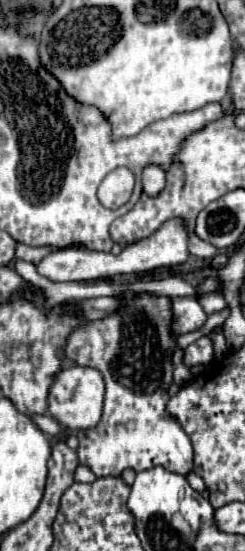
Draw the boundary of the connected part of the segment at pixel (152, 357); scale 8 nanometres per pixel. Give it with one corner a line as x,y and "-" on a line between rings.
134,291
120,293
118,299
122,301
118,311
106,315
104,319
84,321
80,327
74,327
64,347
64,355
70,361
98,369
106,383
104,413
100,423
92,429
78,431
80,465
92,469
96,477
120,477
124,469
134,469
138,473
156,465
186,475
188,471
192,471
192,443
182,425
166,413
166,403
170,399
166,389
172,383
172,353
176,349
176,335
172,331
172,299

